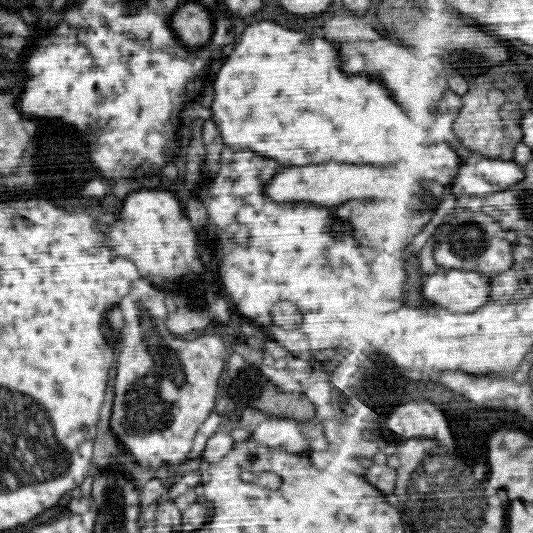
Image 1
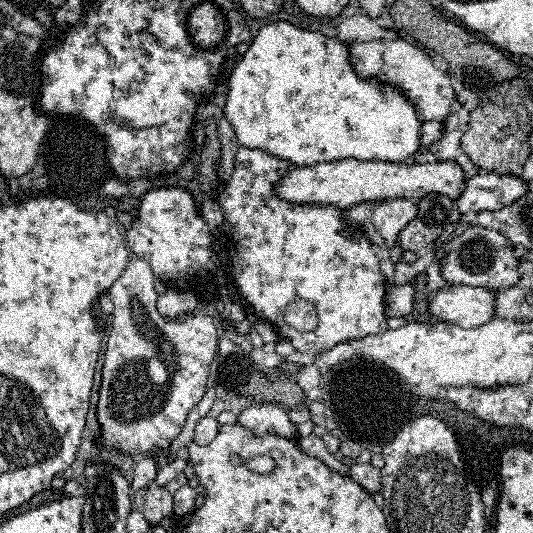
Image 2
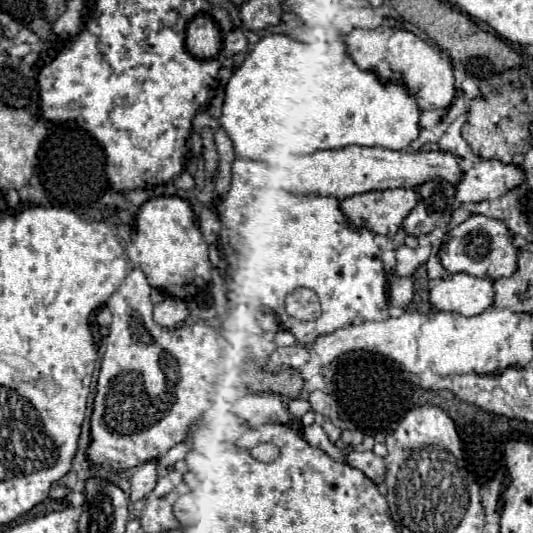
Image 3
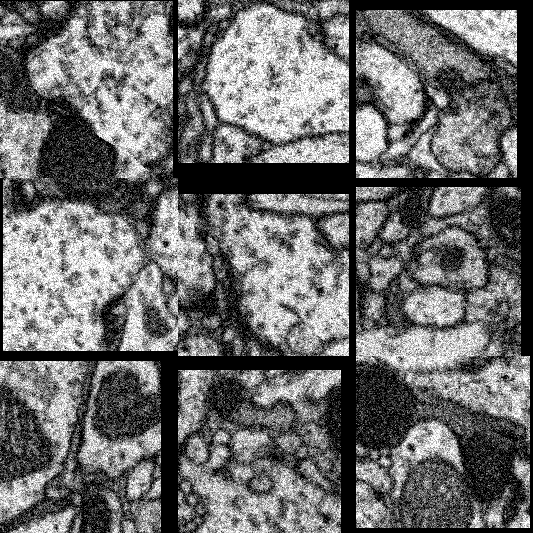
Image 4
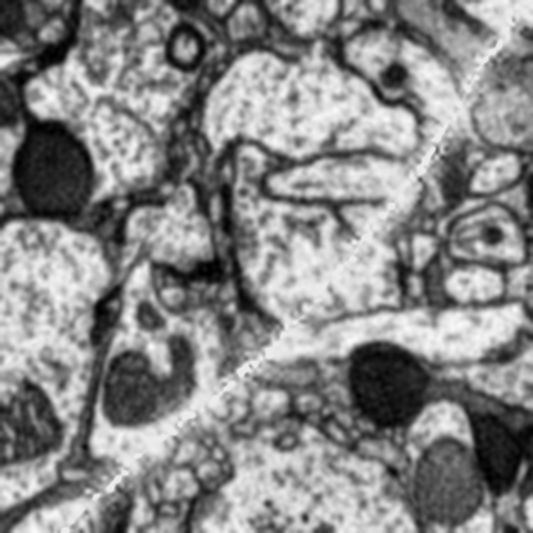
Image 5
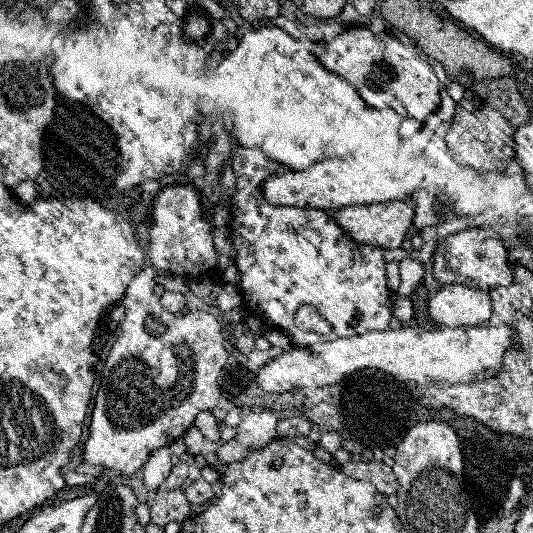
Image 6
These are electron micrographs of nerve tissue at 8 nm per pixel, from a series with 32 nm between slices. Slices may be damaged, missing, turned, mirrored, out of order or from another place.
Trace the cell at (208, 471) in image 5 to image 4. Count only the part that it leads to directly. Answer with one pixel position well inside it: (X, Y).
(184, 514)

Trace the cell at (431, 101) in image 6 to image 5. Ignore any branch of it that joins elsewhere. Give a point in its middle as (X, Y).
(401, 70)

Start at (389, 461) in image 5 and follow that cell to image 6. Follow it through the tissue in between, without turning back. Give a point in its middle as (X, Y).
(379, 475)

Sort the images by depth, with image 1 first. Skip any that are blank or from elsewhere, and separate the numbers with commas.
1, 2, 3, 4, 5, 6

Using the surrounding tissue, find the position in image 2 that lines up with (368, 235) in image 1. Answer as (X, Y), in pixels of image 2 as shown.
(382, 234)

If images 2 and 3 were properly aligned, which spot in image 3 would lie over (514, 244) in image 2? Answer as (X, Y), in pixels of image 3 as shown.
(516, 233)

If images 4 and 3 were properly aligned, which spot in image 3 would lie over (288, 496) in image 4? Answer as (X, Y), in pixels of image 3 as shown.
(294, 463)

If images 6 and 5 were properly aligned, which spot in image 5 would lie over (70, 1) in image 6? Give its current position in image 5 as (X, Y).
(59, 23)

